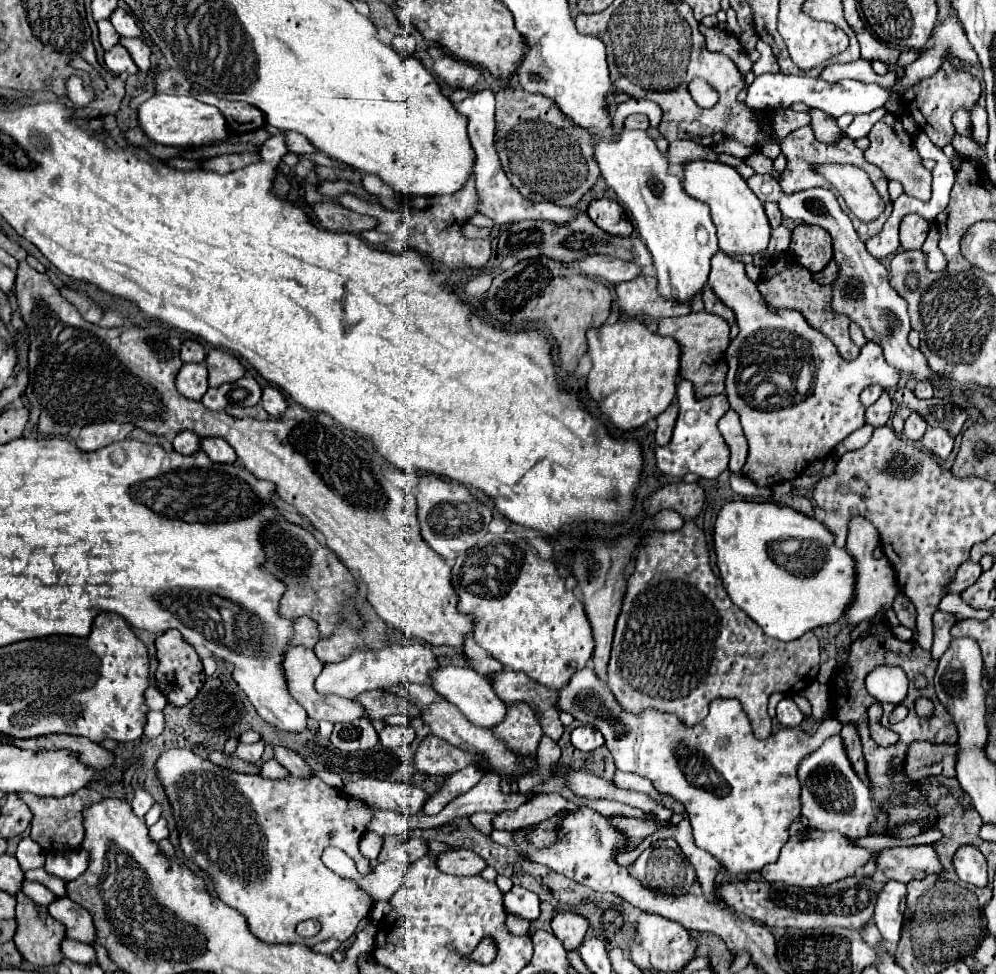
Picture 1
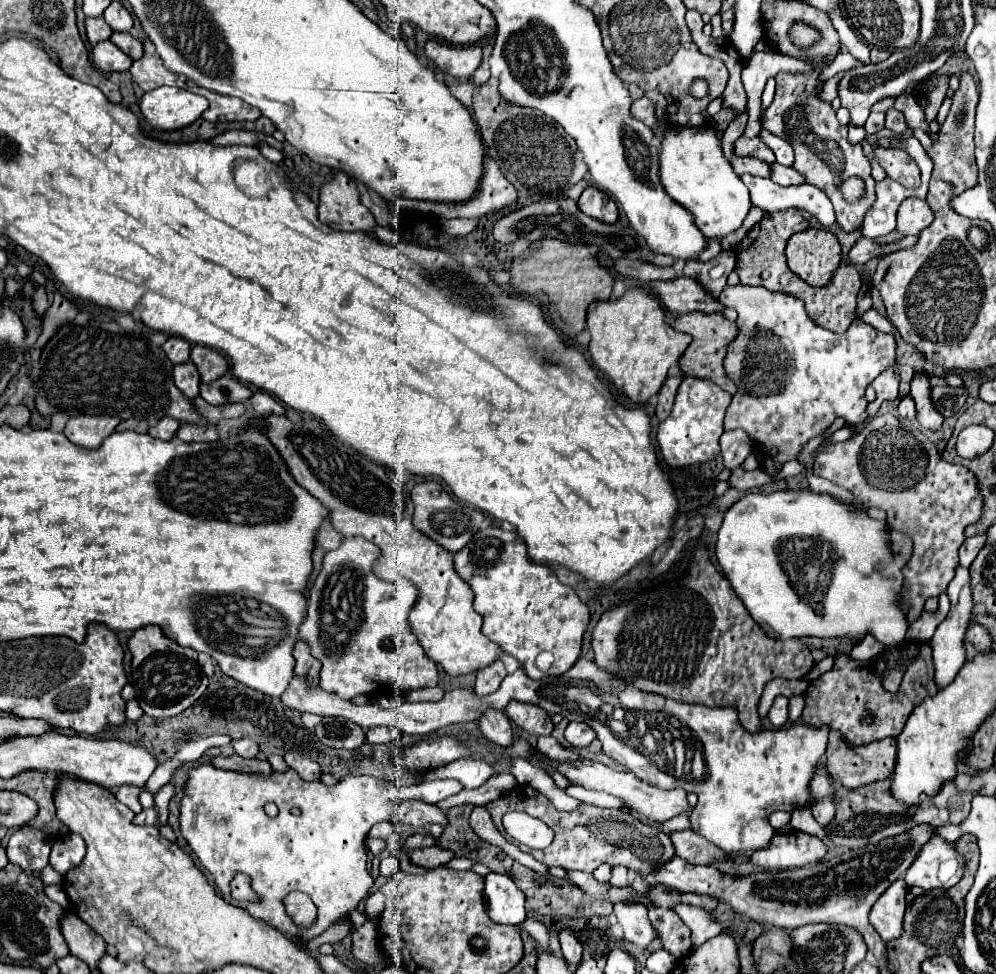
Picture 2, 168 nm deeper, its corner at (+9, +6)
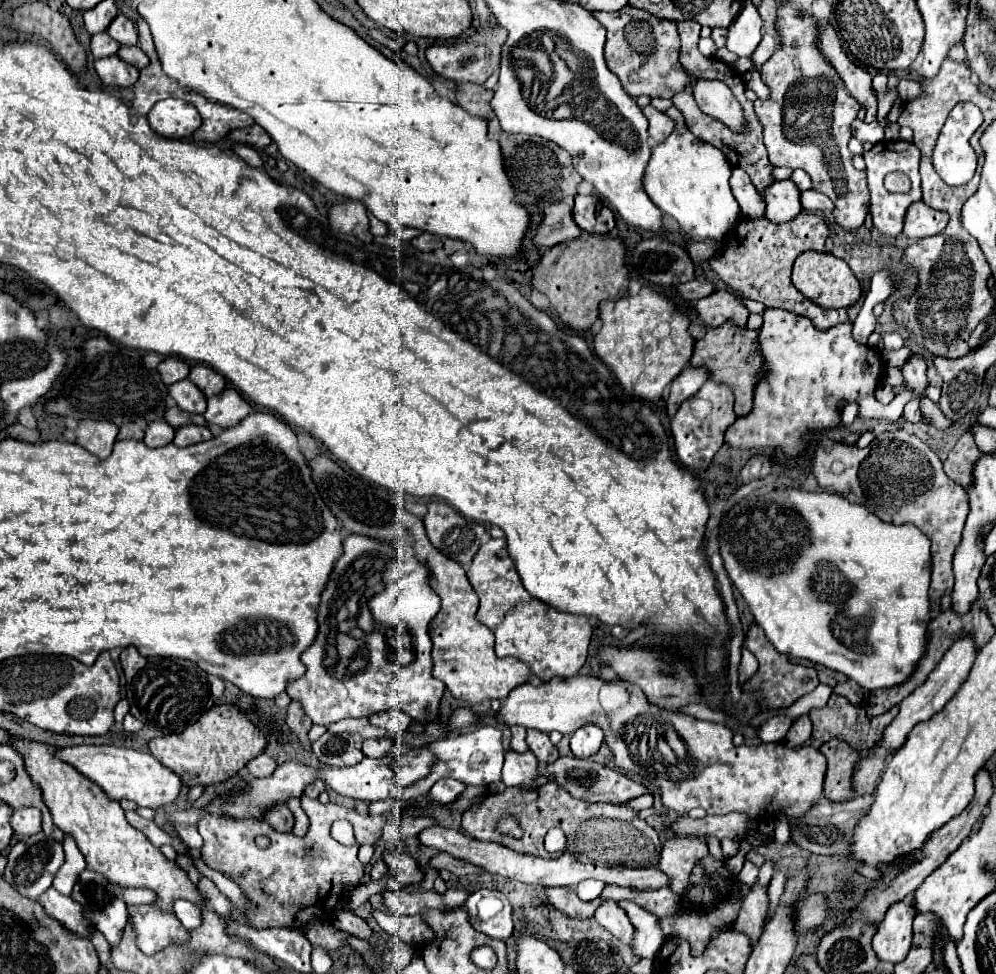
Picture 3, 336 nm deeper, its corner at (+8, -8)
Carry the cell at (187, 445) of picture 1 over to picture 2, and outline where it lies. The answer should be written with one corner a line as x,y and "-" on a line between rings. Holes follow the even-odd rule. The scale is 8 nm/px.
161,418
161,420
157,422
157,426
155,426
157,438
161,438
161,440
171,440
171,436
175,436
177,428
179,428
179,422
177,422
177,420
173,420
173,418

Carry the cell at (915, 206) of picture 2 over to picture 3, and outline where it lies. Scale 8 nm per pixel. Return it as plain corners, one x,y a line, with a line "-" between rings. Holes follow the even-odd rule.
916,202
908,208
904,218
904,236
906,238
928,238
944,230
948,224
948,214
926,206
924,202

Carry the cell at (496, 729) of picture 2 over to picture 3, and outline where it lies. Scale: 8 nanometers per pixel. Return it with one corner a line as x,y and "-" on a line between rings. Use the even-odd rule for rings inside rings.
506,752
506,760
504,760
504,770
502,770
502,782
506,786
532,786
534,776
538,774
536,770
536,756
532,752

